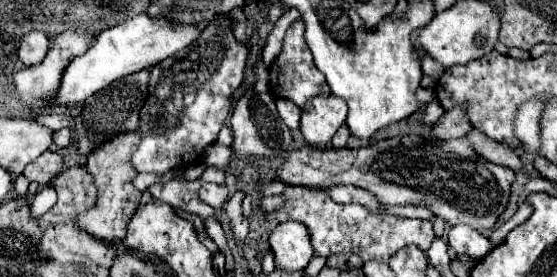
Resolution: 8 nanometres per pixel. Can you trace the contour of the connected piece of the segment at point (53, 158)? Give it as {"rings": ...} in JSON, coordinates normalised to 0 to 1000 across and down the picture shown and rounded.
{"rings":[[[77,549],[63,585],[56,585],[41,628],[52,657],[66,657],[74,671],[84,671],[88,650],[113,621],[113,570],[102,549]]]}

